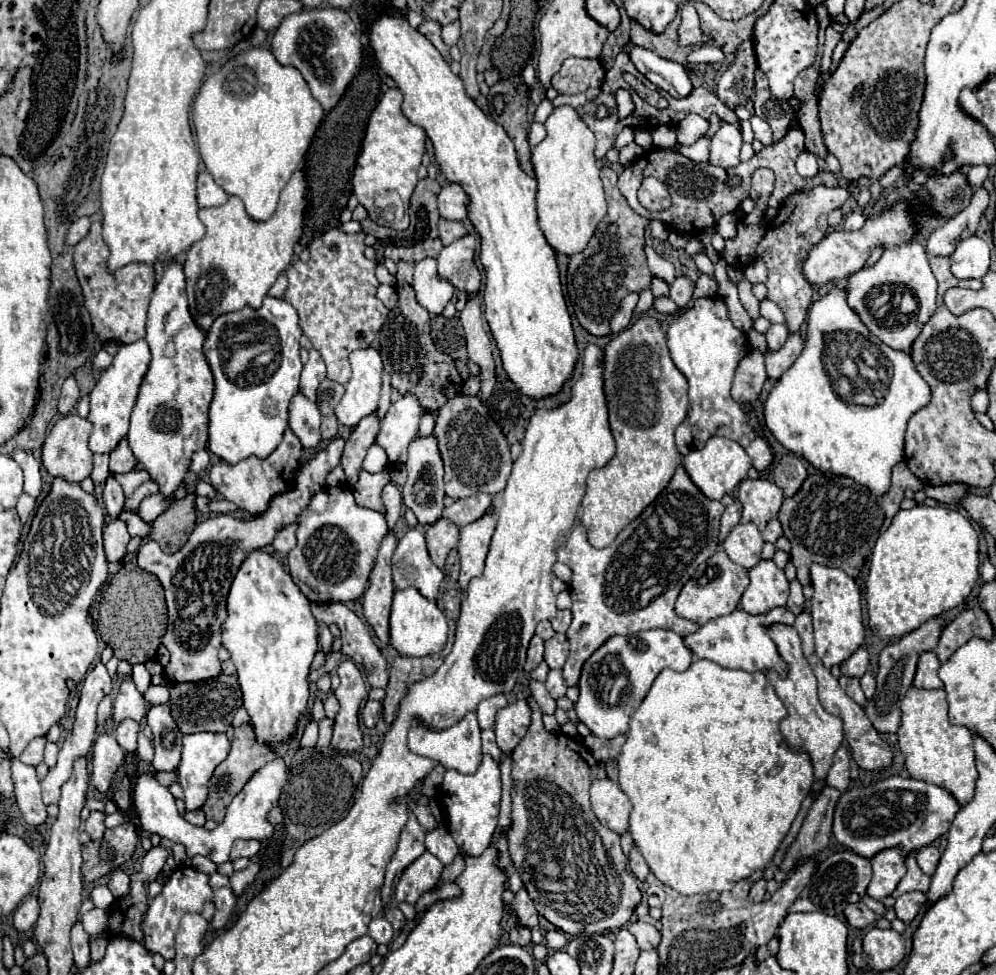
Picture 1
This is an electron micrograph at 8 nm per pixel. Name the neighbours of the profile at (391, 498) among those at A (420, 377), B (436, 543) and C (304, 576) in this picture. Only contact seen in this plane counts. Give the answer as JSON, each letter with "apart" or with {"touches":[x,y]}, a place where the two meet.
{"A":"apart","B":"apart","C":{"touches":[385,520]}}

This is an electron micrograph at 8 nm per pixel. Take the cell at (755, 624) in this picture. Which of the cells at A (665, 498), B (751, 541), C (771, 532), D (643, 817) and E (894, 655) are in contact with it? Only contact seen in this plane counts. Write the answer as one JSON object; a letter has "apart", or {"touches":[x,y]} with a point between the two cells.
{"A":{"touches":[692,632]},"B":"apart","C":"apart","D":{"touches":[729,668]},"E":"apart"}

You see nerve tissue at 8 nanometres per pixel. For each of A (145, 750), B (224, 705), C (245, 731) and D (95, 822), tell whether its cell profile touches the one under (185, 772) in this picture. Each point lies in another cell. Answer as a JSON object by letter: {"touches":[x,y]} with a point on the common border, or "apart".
{"A":"apart","B":{"touches":[204,731]},"C":{"touches":[213,773]},"D":"apart"}

